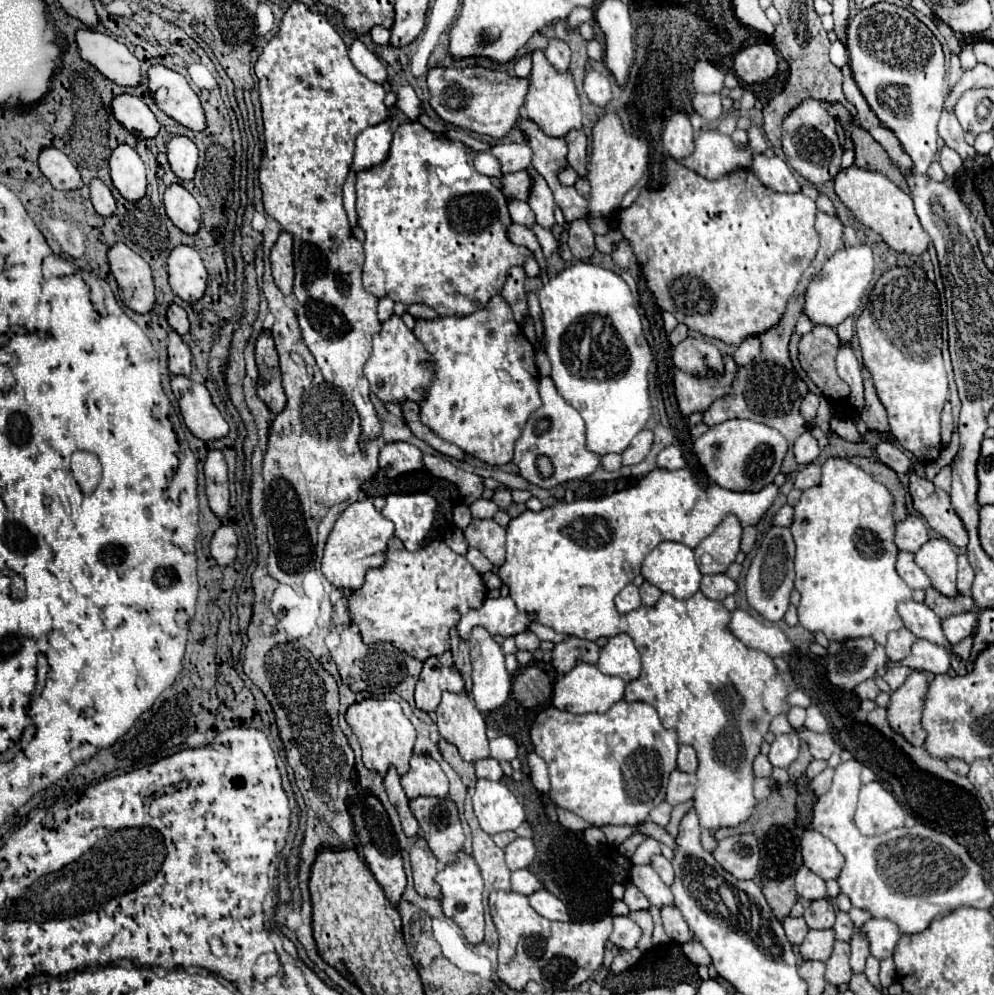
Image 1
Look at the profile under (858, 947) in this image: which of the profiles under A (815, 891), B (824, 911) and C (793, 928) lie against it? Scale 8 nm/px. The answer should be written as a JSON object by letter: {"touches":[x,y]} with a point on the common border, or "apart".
{"A":"apart","B":"apart","C":"apart"}

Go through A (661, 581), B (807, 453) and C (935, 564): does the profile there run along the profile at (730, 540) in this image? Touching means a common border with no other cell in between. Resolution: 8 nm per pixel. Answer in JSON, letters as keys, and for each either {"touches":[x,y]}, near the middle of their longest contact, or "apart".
{"A":{"touches":[696,562]},"B":"apart","C":"apart"}

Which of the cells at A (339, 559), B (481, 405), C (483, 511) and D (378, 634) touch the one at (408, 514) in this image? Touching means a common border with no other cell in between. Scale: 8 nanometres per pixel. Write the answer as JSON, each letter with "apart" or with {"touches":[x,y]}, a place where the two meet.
{"A":{"touches":[391,522]},"B":"apart","C":"apart","D":{"touches":[406,548]}}

